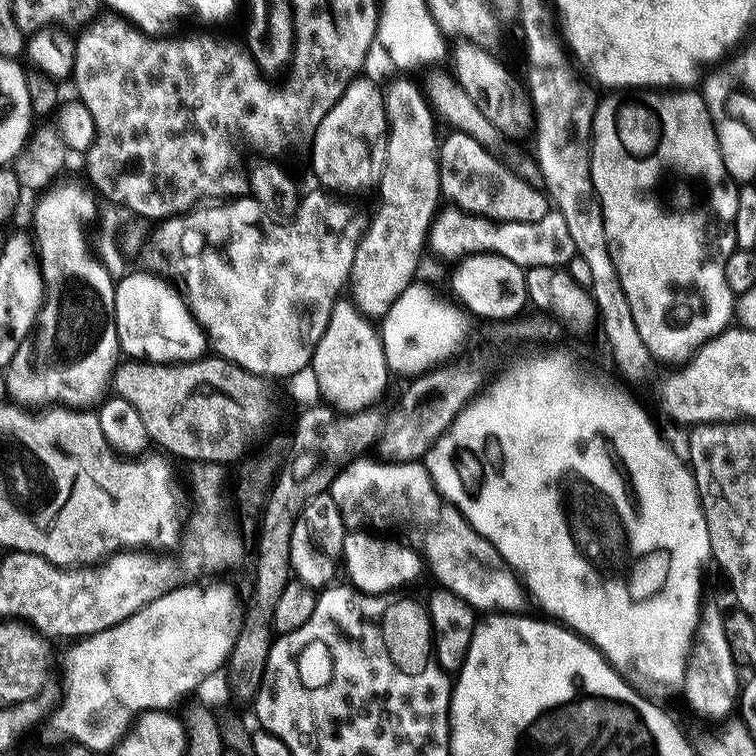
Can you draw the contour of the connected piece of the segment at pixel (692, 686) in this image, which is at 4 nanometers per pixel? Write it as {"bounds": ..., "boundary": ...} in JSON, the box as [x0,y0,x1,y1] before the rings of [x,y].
{"bounds":[682,603,742,720],"boundary":[[[705,603],[700,613],[700,625],[696,627],[696,638],[692,643],[692,653],[688,656],[688,670],[684,675],[682,691],[684,700],[692,712],[705,716],[708,720],[720,720],[737,711],[742,676],[730,654],[730,642],[726,642],[725,613],[716,604]]]}

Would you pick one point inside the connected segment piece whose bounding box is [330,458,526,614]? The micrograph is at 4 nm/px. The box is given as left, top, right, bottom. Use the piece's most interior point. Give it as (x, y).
(401, 495)

